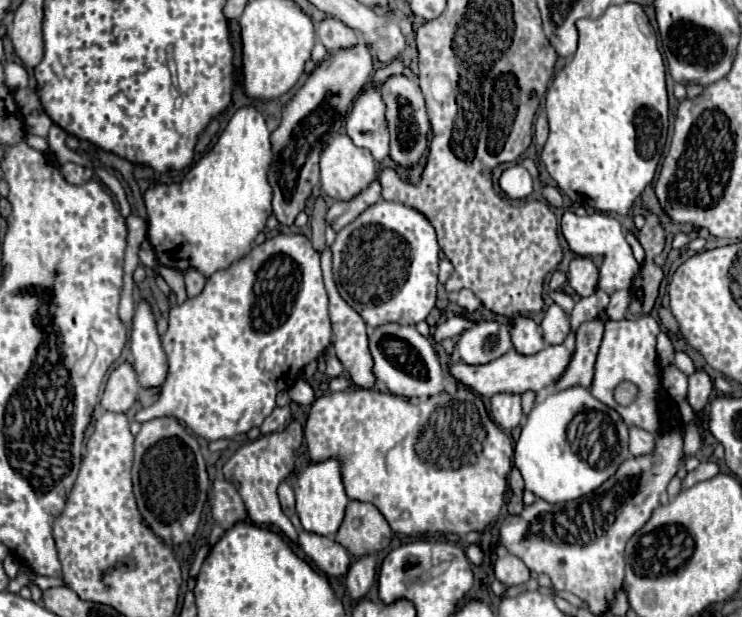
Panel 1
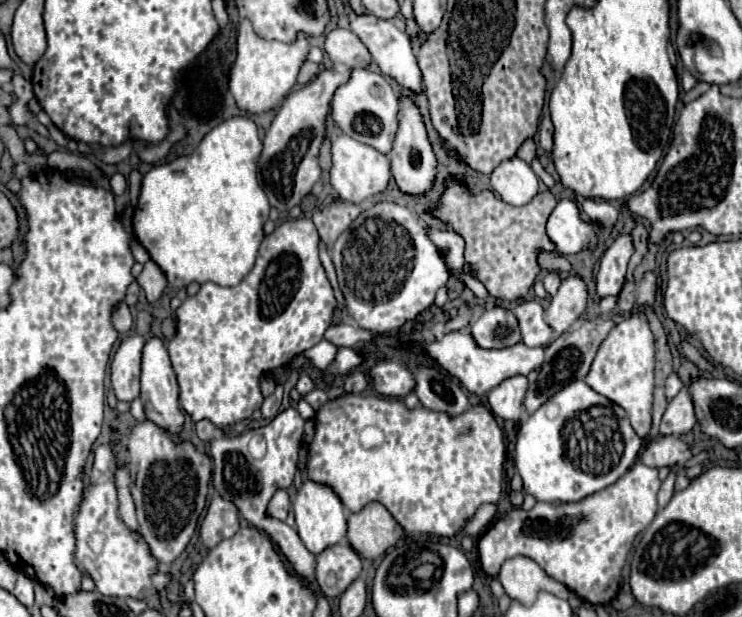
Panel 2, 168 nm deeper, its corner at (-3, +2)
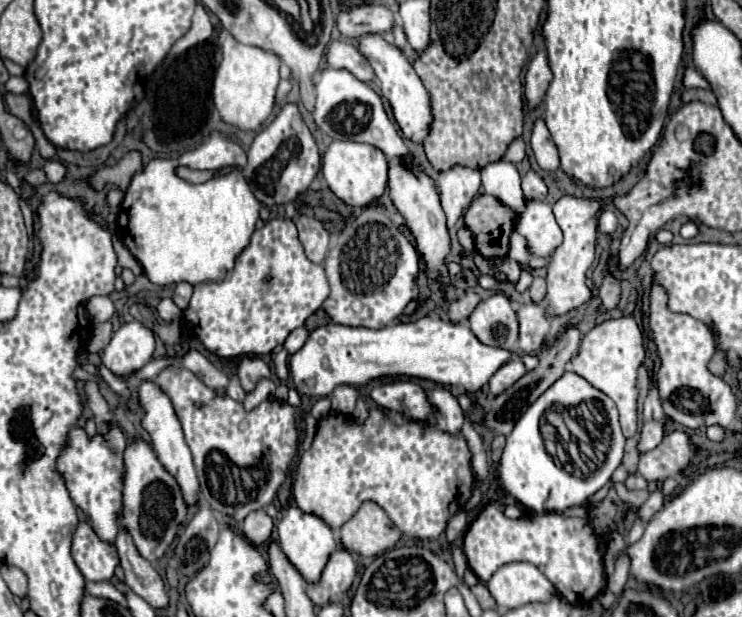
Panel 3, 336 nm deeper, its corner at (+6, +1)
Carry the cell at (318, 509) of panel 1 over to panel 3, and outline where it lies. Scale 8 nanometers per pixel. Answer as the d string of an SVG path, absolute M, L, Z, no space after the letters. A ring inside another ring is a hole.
M292 505L284 511L280 523L278 523L278 535L280 535L280 545L282 551L286 553L286 557L290 559L290 563L302 573L302 577L308 583L318 581L330 553L336 549L336 539L334 539L334 531L324 523L322 517L314 515L314 513L304 513L300 507Z

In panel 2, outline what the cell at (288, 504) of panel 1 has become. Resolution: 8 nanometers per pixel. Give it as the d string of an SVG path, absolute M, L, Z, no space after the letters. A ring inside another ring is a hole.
M285 490L275 492L275 496L271 498L269 506L267 506L267 516L277 518L277 520L285 520L287 518L287 510L289 510L289 496Z

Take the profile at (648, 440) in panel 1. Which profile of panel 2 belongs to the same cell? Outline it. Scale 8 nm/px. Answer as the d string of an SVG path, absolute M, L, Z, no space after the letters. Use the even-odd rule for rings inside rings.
M665 436L651 440L643 452L641 452L641 462L651 466L651 468L663 468L663 466L683 466L691 458L689 444L683 442L681 438L675 436Z

